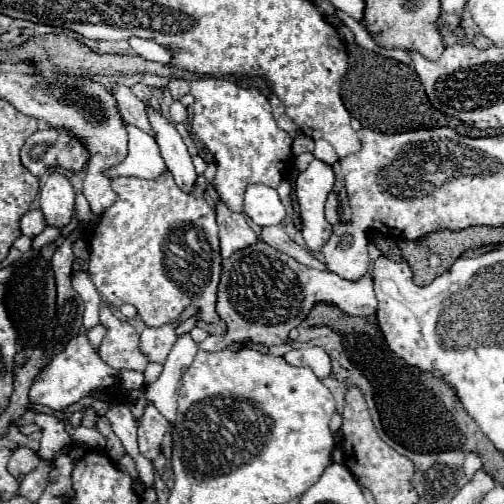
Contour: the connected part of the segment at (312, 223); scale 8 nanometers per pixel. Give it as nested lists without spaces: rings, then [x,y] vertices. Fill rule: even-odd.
[[[314,159],[306,171],[298,173],[296,197],[302,215],[302,237],[310,251],[320,251],[332,235],[332,225],[324,219],[324,203],[334,187],[330,165]]]

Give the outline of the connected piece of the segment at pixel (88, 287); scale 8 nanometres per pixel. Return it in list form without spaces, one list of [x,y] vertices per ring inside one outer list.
[[[74,271],[72,275],[72,287],[74,291],[82,297],[86,311],[84,311],[84,327],[90,329],[94,325],[98,325],[98,309],[100,309],[100,295],[94,287],[94,283],[90,281],[86,271]]]

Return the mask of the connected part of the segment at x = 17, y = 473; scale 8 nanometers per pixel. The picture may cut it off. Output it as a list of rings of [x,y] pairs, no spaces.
[[[16,449],[8,461],[8,473],[20,483],[28,471],[32,471],[40,463],[40,457],[32,453],[32,449]]]

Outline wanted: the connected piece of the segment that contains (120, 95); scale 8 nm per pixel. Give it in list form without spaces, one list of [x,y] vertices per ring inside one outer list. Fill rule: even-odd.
[[[114,83],[110,91],[118,103],[118,111],[120,111],[122,119],[152,135],[152,129],[150,129],[150,123],[148,123],[148,117],[144,111],[144,101],[140,101],[126,85],[120,85],[120,83]]]

